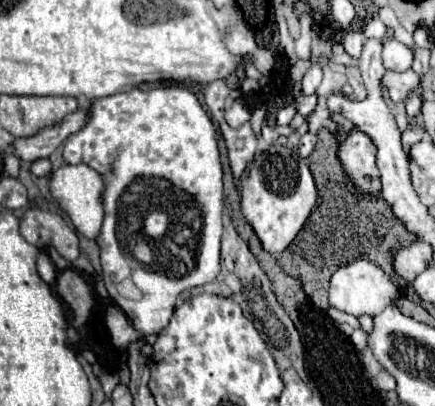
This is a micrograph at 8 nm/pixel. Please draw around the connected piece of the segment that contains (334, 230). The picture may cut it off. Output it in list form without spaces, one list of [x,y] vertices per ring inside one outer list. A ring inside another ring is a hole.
[[[321,129],[317,137],[319,137],[317,147],[309,155],[309,167],[317,185],[317,193],[323,199],[321,205],[325,213],[319,213],[323,217],[315,217],[311,229],[303,229],[293,239],[289,249],[277,257],[279,265],[283,267],[283,271],[287,271],[287,275],[301,279],[307,297],[321,311],[329,309],[327,291],[329,291],[331,275],[339,267],[353,263],[355,259],[367,259],[377,267],[383,267],[383,271],[391,277],[391,281],[399,289],[403,289],[407,283],[403,283],[403,279],[399,279],[399,275],[393,271],[391,259],[395,251],[411,245],[415,241],[415,235],[411,235],[395,219],[385,199],[363,197],[353,187],[353,183],[345,177],[343,167],[337,159],[337,147],[343,141],[343,135],[333,135],[329,129]]]

